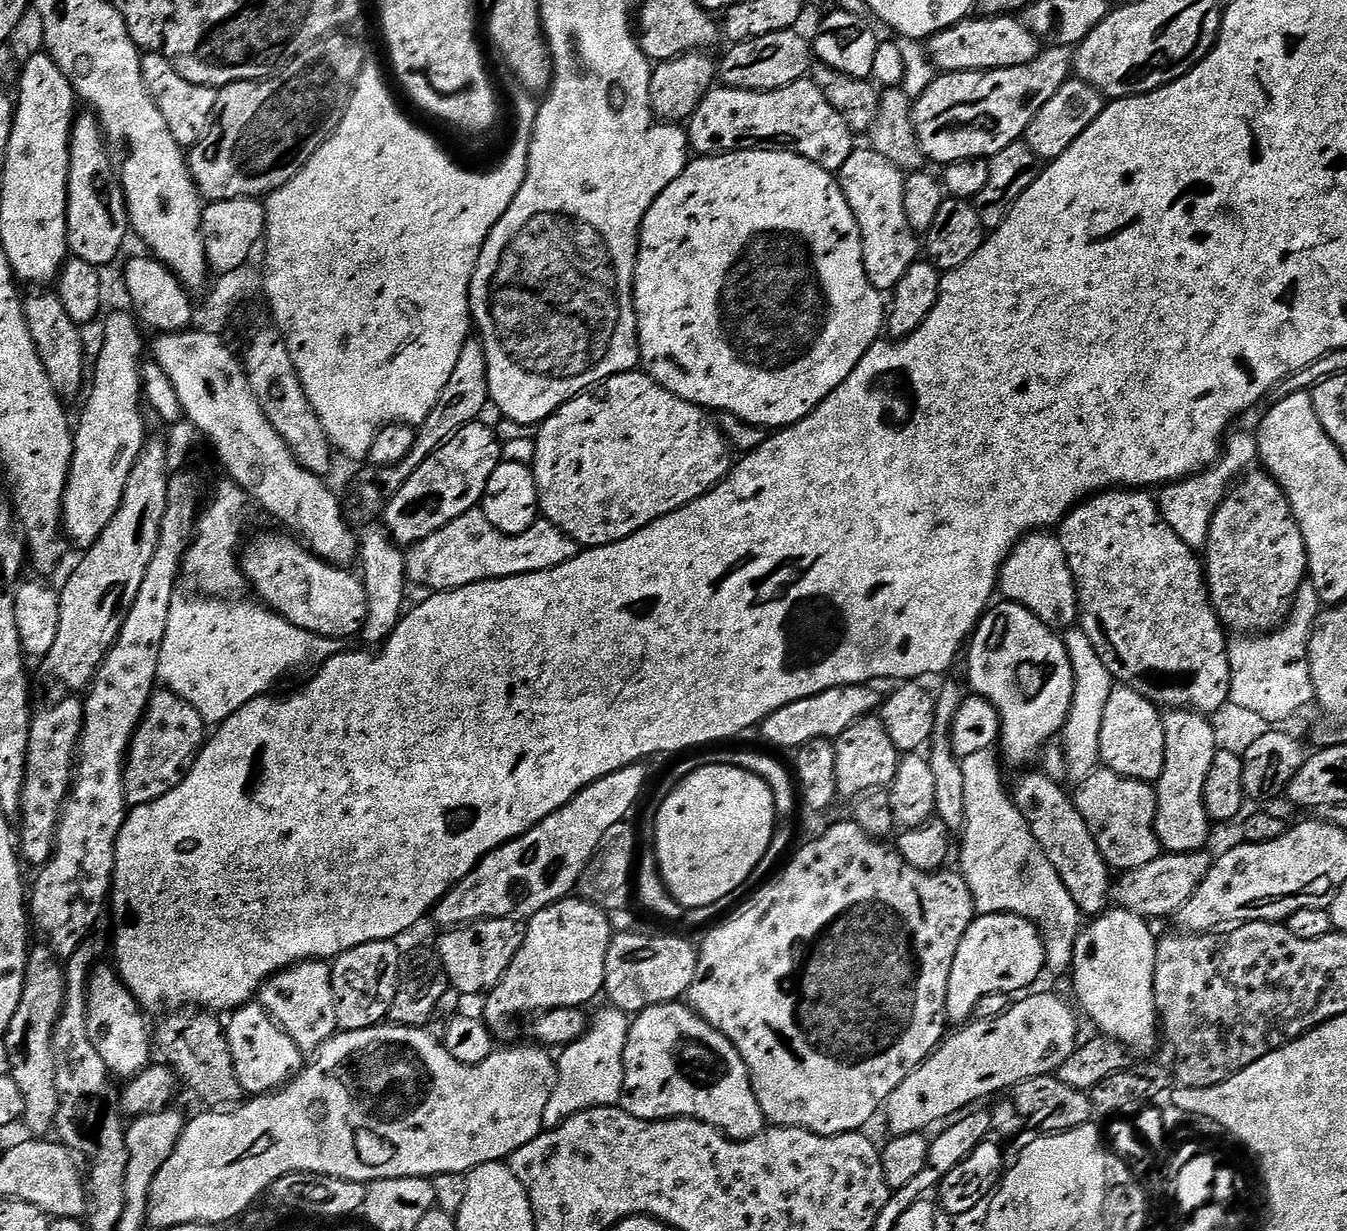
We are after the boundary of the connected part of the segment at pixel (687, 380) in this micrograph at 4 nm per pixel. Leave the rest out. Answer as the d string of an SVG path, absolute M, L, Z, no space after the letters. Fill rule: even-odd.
M751 148L741 152L721 152L715 156L700 156L689 162L682 170L682 174L678 174L678 178L674 178L674 182L670 182L670 186L666 186L666 190L662 190L662 194L658 194L654 206L650 206L640 227L640 249L636 255L636 281L632 287L632 301L636 307L636 329L640 335L640 364L643 371L647 372L649 376L653 376L663 388L670 390L686 402L696 404L705 410L716 408L717 413L733 412L738 418L751 424L760 424L769 430L787 428L788 425L797 424L799 420L810 415L830 393L838 390L838 386L842 386L842 382L846 382L846 378L850 378L850 374L856 369L858 362L862 362L866 350L870 350L870 346L875 340L881 339L886 328L886 300L866 274L866 266L862 262L862 238L858 230L858 222L842 194L839 179L822 166L802 158L796 152L770 148Z

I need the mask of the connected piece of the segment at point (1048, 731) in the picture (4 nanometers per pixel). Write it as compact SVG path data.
M996 602L984 613L967 645L967 687L975 695L986 698L992 703L994 710L998 710L1000 719L998 752L1003 763L1005 765L1008 763L1012 768L1023 769L1028 766L1023 764L1030 763L1043 750L1047 740L1052 740L1055 736L1057 739L1072 709L1074 686L1078 683L1078 676L1072 669L1072 656L1068 653L1067 646L1056 636L1059 635L1045 626L1034 614L1030 614L1030 610L1026 610L1021 604Z

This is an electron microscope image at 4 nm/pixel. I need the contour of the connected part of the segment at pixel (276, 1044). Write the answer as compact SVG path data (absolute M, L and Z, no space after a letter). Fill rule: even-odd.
M249 1002L231 1013L226 1020L226 1035L230 1042L230 1054L234 1054L234 1074L238 1074L238 1082L249 1097L263 1096L265 1092L283 1088L305 1067L305 1053L300 1052L294 1042L290 1042L288 1035L272 1021L270 1014L259 1002Z

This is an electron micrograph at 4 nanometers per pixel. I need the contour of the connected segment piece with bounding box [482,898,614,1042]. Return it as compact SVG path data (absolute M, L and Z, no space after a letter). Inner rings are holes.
M583 898L556 900L528 921L526 942L514 962L487 993L482 1019L500 1042L512 1042L516 1019L555 1008L584 1008L604 990L606 954L614 935L608 913Z

